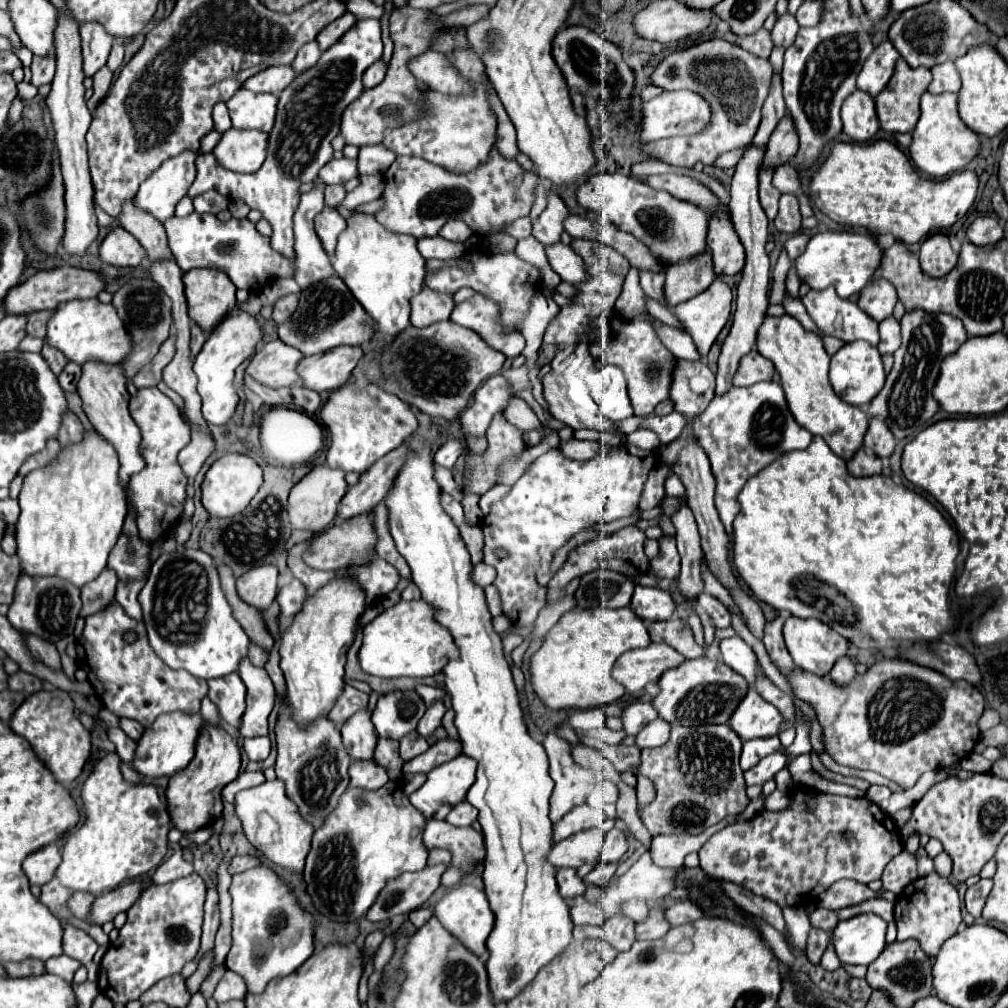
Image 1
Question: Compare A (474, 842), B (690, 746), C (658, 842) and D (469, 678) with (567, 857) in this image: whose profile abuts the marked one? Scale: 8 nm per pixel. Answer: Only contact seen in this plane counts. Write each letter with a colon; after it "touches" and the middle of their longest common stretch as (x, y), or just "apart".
A: apart
B: apart
C: apart
D: touches (547, 857)

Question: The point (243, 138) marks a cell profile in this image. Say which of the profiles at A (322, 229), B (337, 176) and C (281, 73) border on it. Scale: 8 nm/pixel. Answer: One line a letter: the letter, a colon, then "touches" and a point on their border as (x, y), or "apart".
A: apart
B: apart
C: apart

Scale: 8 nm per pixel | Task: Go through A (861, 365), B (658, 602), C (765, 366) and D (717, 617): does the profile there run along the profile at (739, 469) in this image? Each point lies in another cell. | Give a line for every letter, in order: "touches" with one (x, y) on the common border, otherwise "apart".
A: apart
B: apart
C: touches (752, 384)
D: apart

